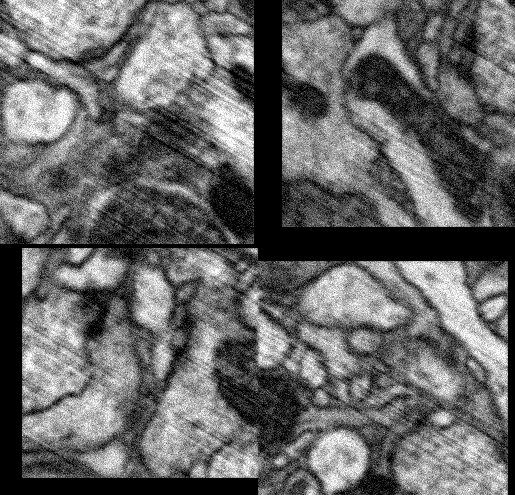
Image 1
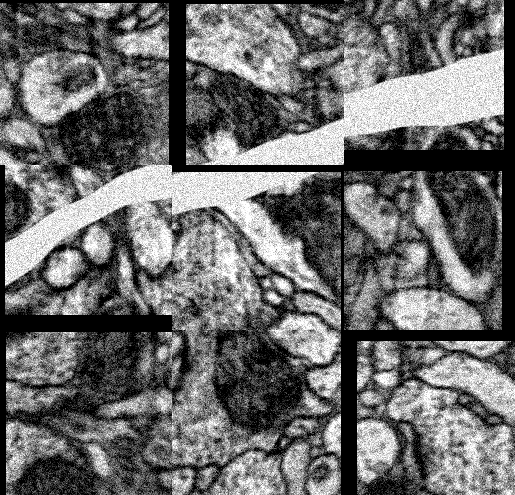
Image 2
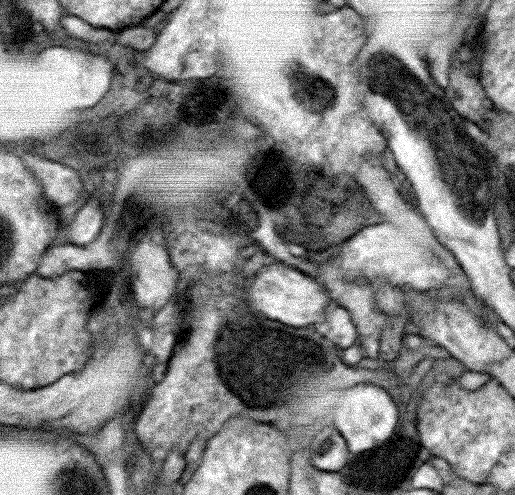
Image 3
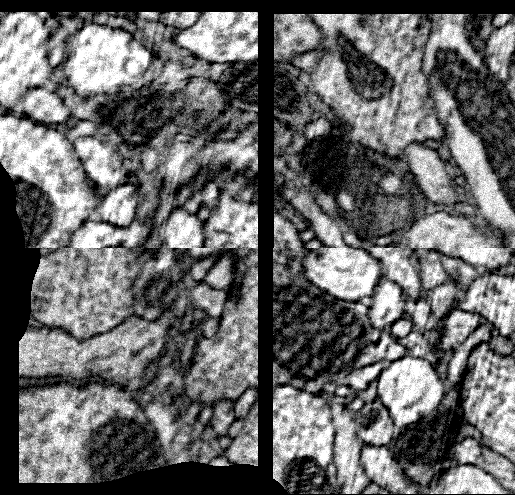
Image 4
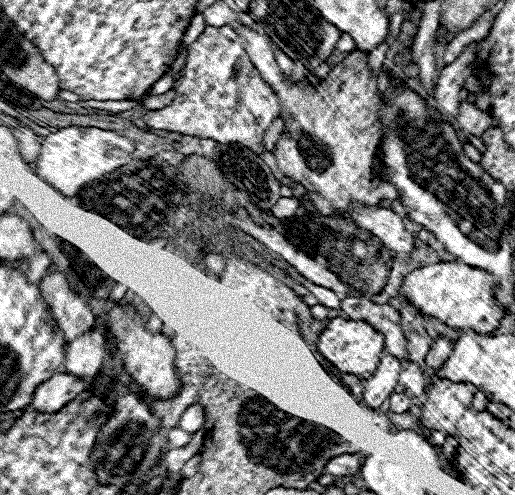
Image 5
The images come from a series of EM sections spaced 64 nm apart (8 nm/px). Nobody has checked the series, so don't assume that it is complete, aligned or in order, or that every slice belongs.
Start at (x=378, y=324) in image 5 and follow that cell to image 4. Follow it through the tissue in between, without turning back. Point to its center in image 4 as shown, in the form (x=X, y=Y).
(x=400, y=263)

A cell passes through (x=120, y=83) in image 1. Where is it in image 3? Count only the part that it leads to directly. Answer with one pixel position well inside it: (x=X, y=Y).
(x=210, y=32)

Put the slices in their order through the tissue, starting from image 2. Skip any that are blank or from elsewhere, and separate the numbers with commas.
2, 5, 4, 3, 1

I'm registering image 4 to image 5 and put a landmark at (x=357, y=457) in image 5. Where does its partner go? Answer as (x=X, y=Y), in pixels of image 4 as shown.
(x=373, y=367)

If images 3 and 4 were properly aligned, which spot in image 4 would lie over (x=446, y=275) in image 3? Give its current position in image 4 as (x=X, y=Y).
(x=497, y=253)

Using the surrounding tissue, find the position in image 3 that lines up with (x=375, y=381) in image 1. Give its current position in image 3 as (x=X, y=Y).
(x=405, y=343)

